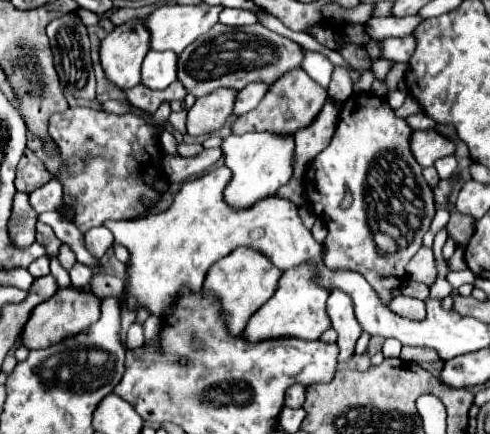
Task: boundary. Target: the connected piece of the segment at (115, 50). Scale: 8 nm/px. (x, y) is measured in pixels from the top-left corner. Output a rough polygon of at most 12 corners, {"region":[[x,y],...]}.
{"region":[[141,20],[101,42],[101,66],[117,90],[141,82],[149,34]]}

